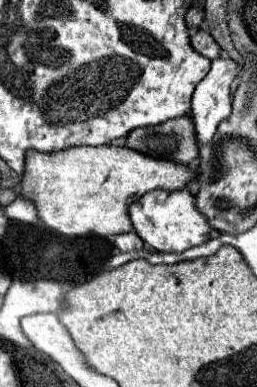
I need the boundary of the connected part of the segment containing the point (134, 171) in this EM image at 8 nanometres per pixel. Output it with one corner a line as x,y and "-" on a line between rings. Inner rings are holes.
75,146
75,148
57,150
57,152
29,150
25,154
25,172
21,176
19,194
29,198
35,204
39,220
53,232
59,232
69,238
89,236
89,234
111,238
121,232
133,230
129,224
127,208
133,200
137,200
137,196
153,188
169,188
169,190
183,188
193,178
195,174
189,172
189,168
183,164
169,164
163,160
153,160
149,156
141,156
129,148
119,148
119,146

